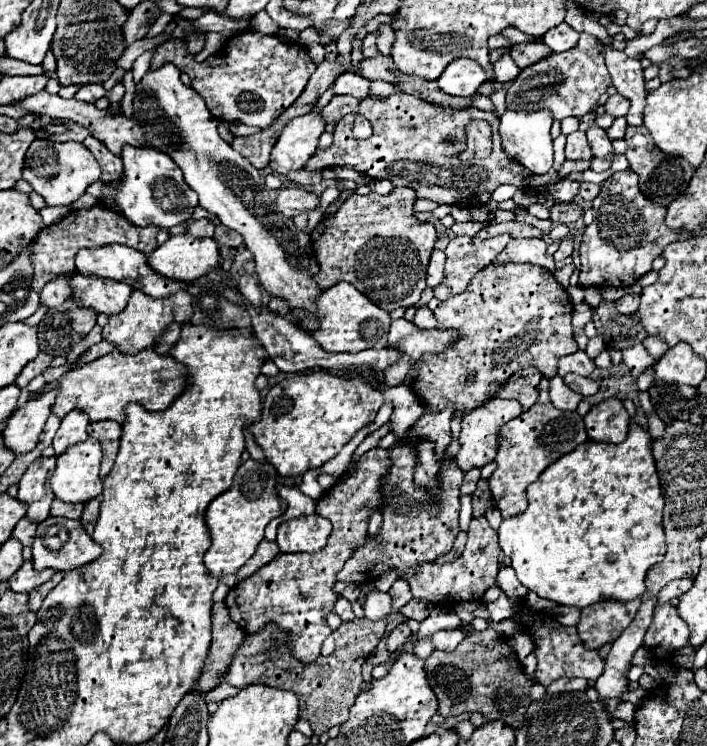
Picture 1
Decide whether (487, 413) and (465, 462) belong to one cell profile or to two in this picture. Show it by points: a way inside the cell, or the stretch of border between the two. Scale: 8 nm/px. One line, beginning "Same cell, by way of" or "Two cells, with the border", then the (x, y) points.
Same cell, by way of (474, 438)

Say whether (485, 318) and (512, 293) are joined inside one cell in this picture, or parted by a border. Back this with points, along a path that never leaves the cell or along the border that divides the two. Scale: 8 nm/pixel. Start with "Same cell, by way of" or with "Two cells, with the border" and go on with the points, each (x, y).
Same cell, by way of (501, 309)

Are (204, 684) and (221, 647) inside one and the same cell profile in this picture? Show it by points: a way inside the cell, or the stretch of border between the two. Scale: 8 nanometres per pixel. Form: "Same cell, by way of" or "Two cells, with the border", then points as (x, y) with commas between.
Same cell, by way of (216, 666)

